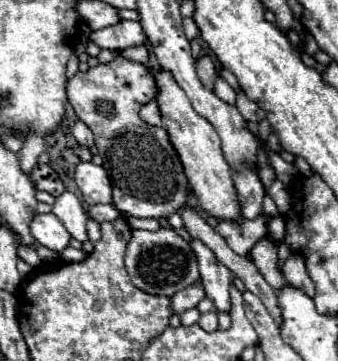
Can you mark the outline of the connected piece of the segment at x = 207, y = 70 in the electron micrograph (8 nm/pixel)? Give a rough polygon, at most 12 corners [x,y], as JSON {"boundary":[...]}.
{"boundary":[[207,56],[197,60],[197,76],[213,88],[217,68]]}

